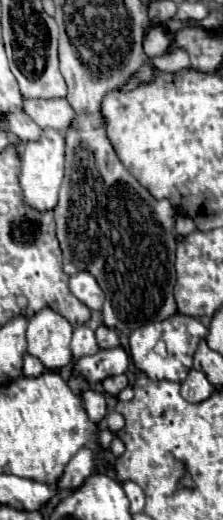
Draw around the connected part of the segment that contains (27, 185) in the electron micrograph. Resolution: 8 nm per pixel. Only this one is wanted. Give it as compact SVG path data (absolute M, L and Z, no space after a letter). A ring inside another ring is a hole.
M46 128L38 142L28 142L26 150L22 154L22 174L20 174L20 186L28 208L34 208L38 212L54 210L58 204L58 188L64 176L64 138L60 132Z

